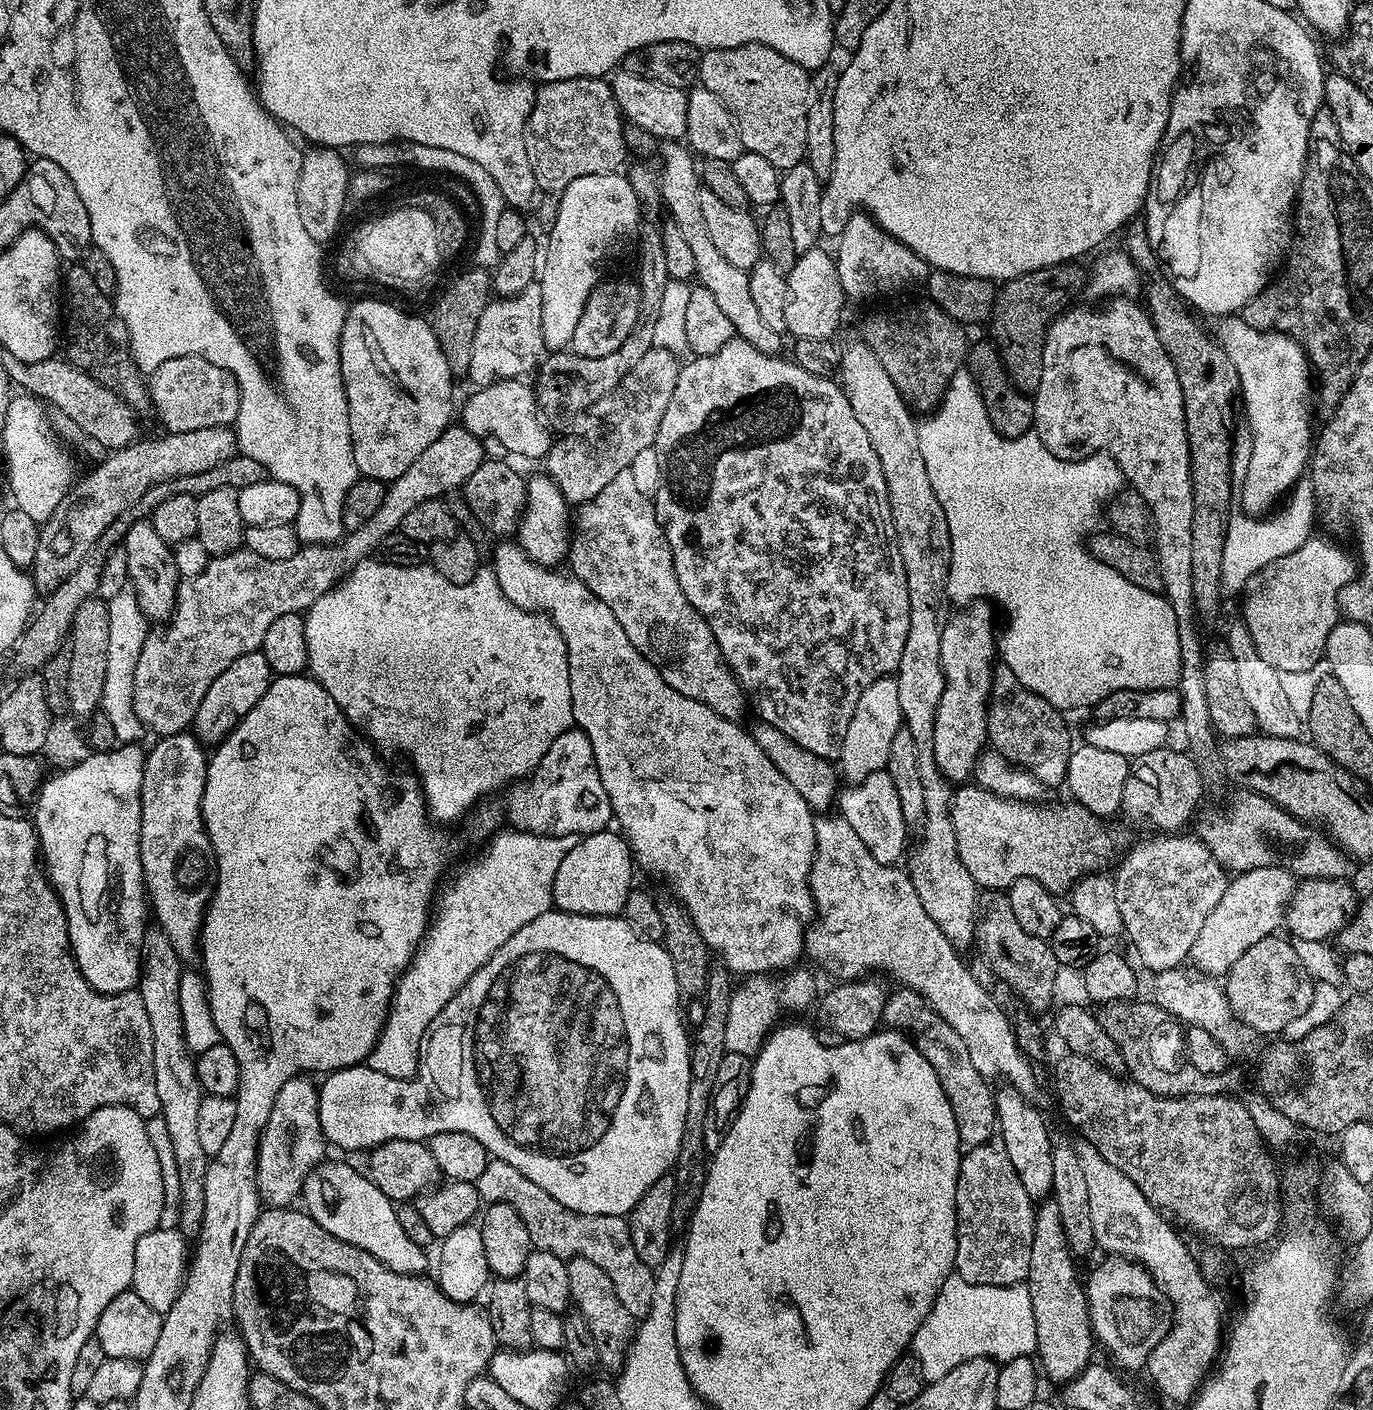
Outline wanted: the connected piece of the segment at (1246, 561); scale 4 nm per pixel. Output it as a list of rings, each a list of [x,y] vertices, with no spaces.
[[[1301,482],[1296,485],[1290,499],[1292,501],[1285,512],[1277,511],[1267,518],[1239,514],[1240,516],[1233,515],[1229,519],[1224,547],[1224,567],[1230,570],[1230,580],[1237,584],[1237,589],[1246,587],[1248,580],[1258,575],[1266,566],[1270,566],[1270,562],[1286,558],[1286,554],[1294,554],[1298,546],[1309,540],[1313,531],[1311,528],[1312,516],[1314,520],[1314,493],[1307,483]]]

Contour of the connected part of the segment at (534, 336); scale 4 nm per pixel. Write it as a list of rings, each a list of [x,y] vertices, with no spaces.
[[[533,282],[513,292],[511,296],[489,299],[478,319],[474,352],[466,376],[476,386],[494,384],[497,380],[524,378],[528,371],[531,373],[541,363],[545,352],[542,338],[542,294],[539,283]]]

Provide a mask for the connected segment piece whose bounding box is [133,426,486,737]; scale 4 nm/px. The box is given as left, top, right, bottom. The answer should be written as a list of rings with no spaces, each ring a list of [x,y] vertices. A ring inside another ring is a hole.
[[[463,426],[448,427],[441,436],[434,438],[434,442],[430,442],[430,446],[426,446],[426,450],[422,450],[422,454],[418,454],[418,458],[414,458],[414,466],[410,466],[410,470],[406,470],[406,474],[402,474],[397,480],[391,481],[391,483],[387,485],[384,497],[382,498],[382,506],[378,506],[378,514],[374,514],[374,518],[366,521],[361,528],[351,529],[339,542],[309,544],[301,547],[300,552],[294,554],[294,558],[286,558],[282,562],[274,562],[270,558],[262,558],[262,554],[254,554],[247,550],[225,552],[223,556],[212,556],[200,574],[185,579],[183,583],[179,585],[176,596],[176,606],[170,619],[161,627],[165,628],[162,629],[161,632],[156,632],[156,630],[149,631],[148,637],[145,639],[145,644],[142,646],[141,653],[138,656],[137,668],[134,670],[133,712],[144,724],[145,729],[147,729],[149,733],[156,732],[155,735],[157,737],[173,736],[175,732],[185,731],[185,729],[195,721],[198,706],[202,702],[202,698],[206,698],[206,690],[210,690],[210,682],[214,682],[214,678],[218,678],[218,674],[222,674],[222,670],[226,670],[231,666],[239,656],[261,651],[264,647],[266,630],[270,630],[270,622],[274,622],[274,618],[282,618],[282,614],[290,614],[291,612],[303,613],[311,604],[318,602],[318,598],[322,598],[324,592],[328,592],[336,587],[341,580],[345,579],[346,573],[351,570],[359,560],[371,557],[373,553],[379,549],[383,540],[393,535],[393,533],[399,529],[402,518],[406,518],[406,514],[410,514],[410,510],[414,510],[414,506],[418,506],[418,502],[439,500],[452,494],[447,494],[447,492],[452,492],[455,488],[456,491],[463,489],[464,483],[470,478],[470,474],[474,474],[474,470],[478,470],[478,466],[486,458],[484,444],[485,441],[481,439],[481,437],[475,436],[469,428]]]

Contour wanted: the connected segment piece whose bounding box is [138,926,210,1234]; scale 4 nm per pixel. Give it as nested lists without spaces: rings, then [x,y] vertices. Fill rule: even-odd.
[[[159,926],[149,927],[144,933],[138,991],[150,1017],[150,1034],[154,1034],[154,1086],[158,1086],[158,1102],[166,1130],[170,1130],[170,1140],[174,1142],[174,1156],[180,1170],[180,1191],[183,1196],[178,1208],[178,1228],[185,1234],[196,1234],[204,1218],[204,1175],[210,1158],[202,1150],[202,1142],[198,1142],[198,1106],[202,1089],[196,1077],[196,1062],[193,1053],[188,1051],[182,1026],[180,967],[182,961],[170,946],[164,931]]]

